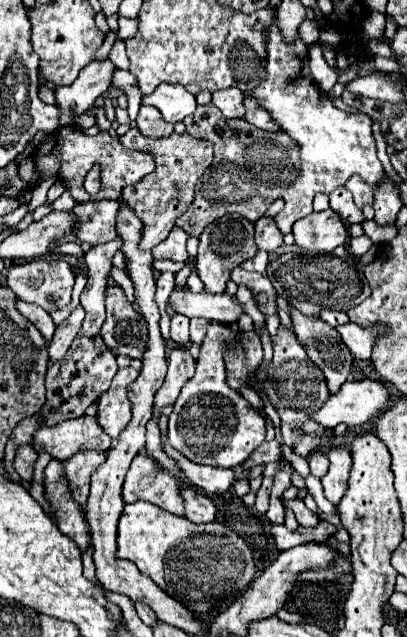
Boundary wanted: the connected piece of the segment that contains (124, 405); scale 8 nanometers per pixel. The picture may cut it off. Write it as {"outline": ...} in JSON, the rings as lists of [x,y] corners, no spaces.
{"outline":[[[134,367],[120,369],[114,379],[110,389],[100,397],[100,407],[98,407],[98,419],[104,431],[116,439],[124,427],[128,427],[132,419],[132,405],[128,399],[128,385],[134,383],[138,377]]]}

